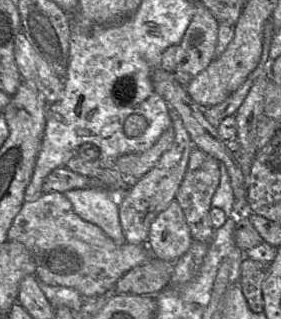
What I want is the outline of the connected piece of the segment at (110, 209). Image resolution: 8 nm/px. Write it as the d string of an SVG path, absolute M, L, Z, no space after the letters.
M72 189L64 195L81 219L100 228L116 243L126 242L119 221L118 199L110 189Z

